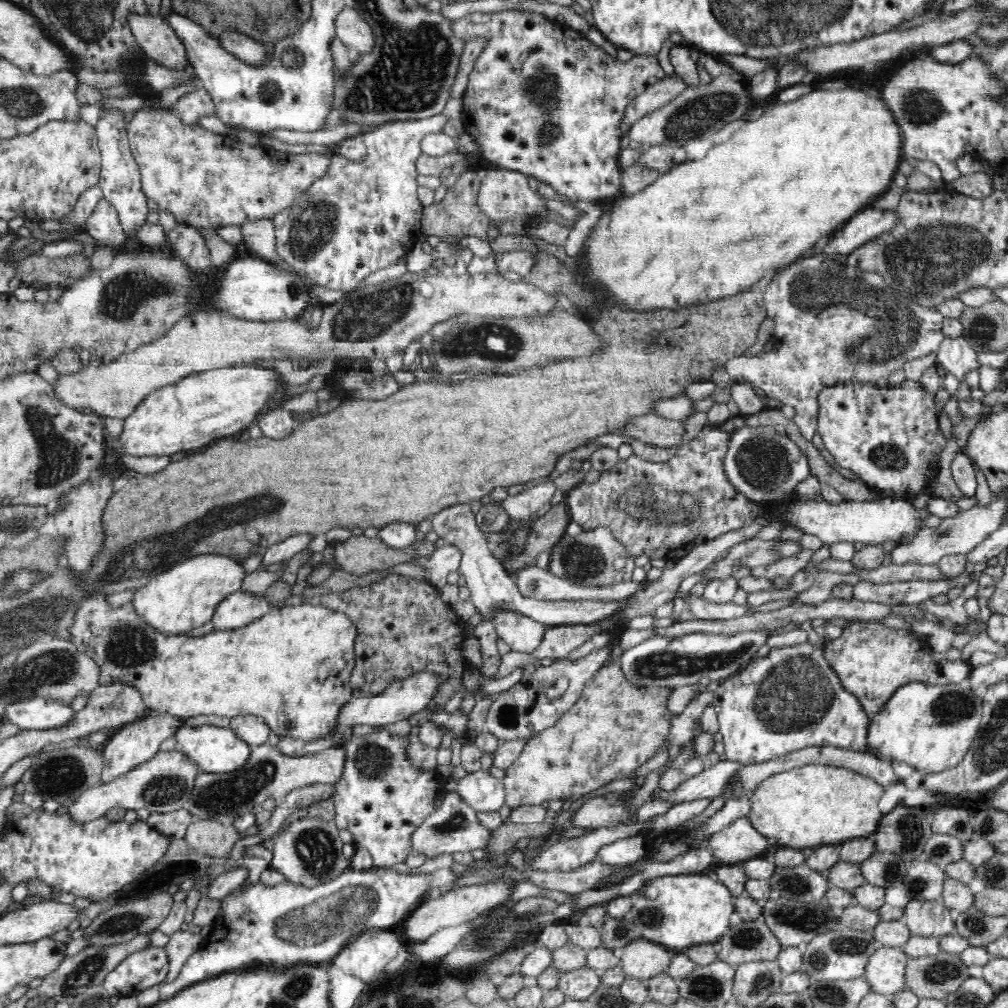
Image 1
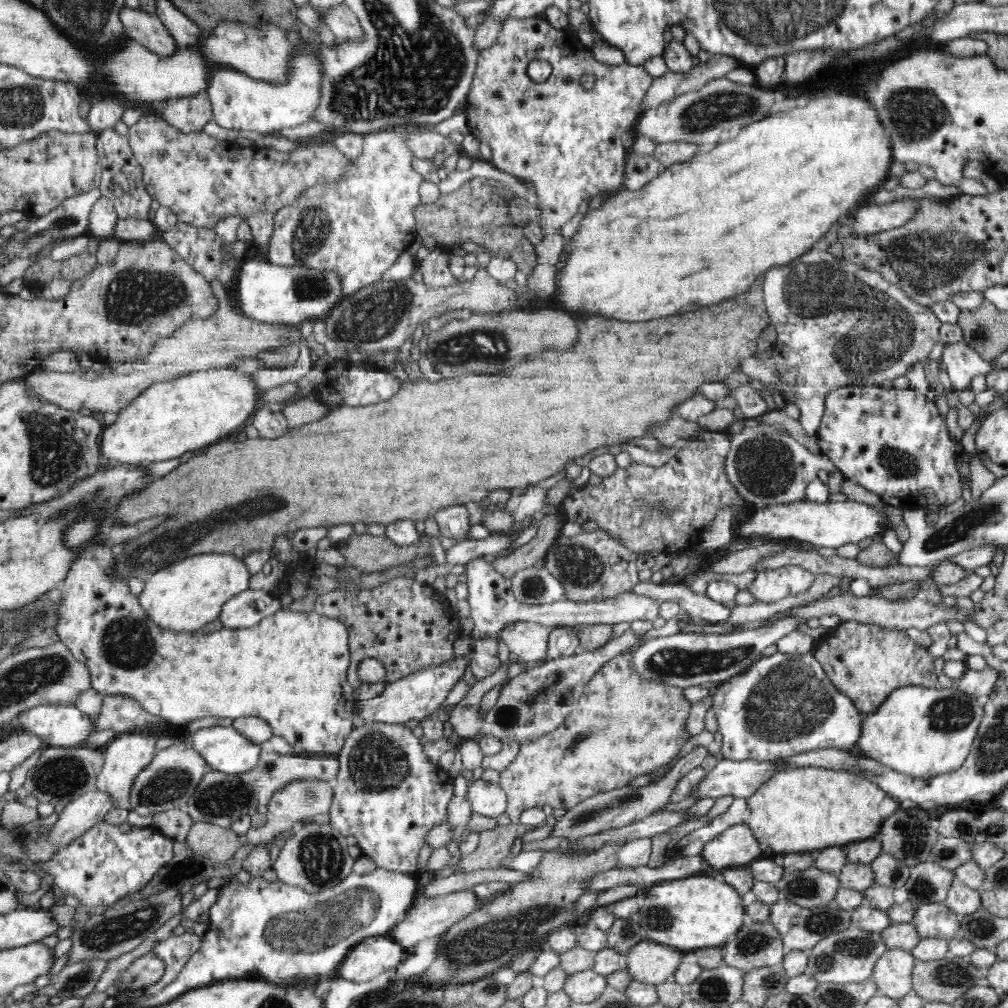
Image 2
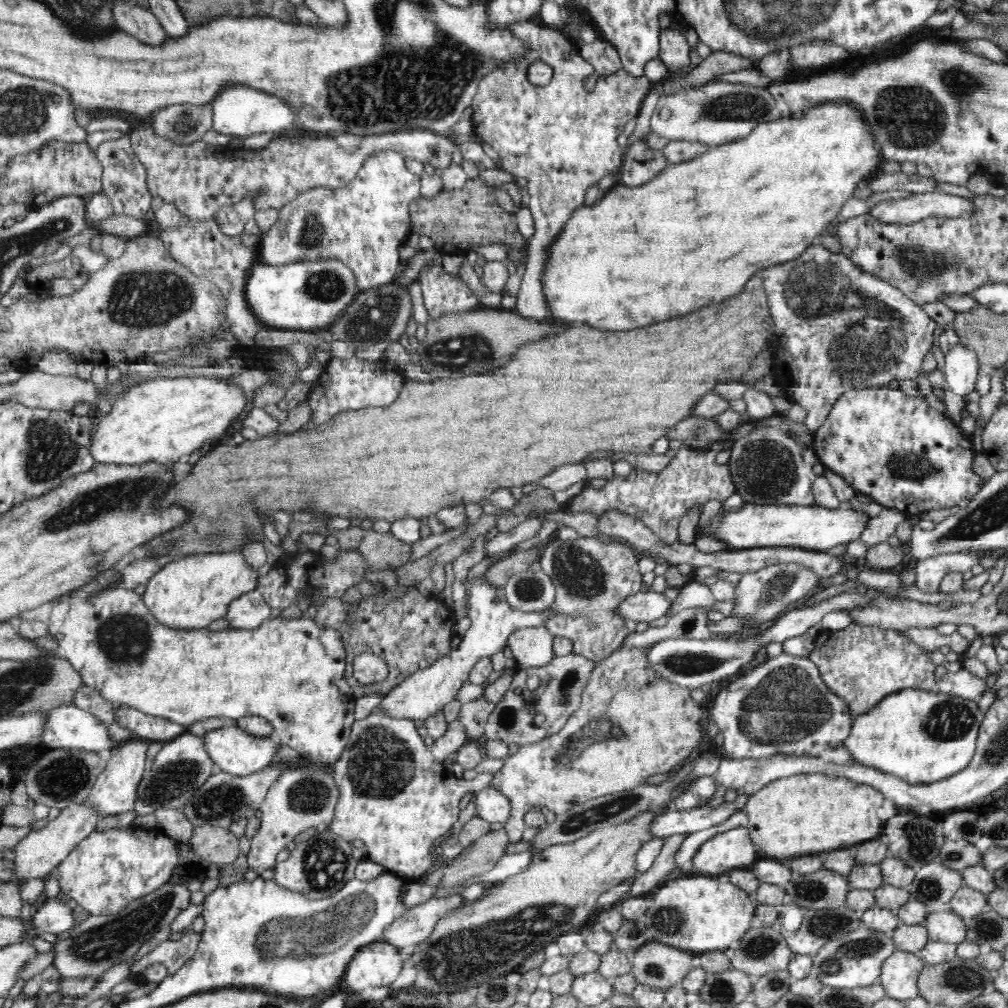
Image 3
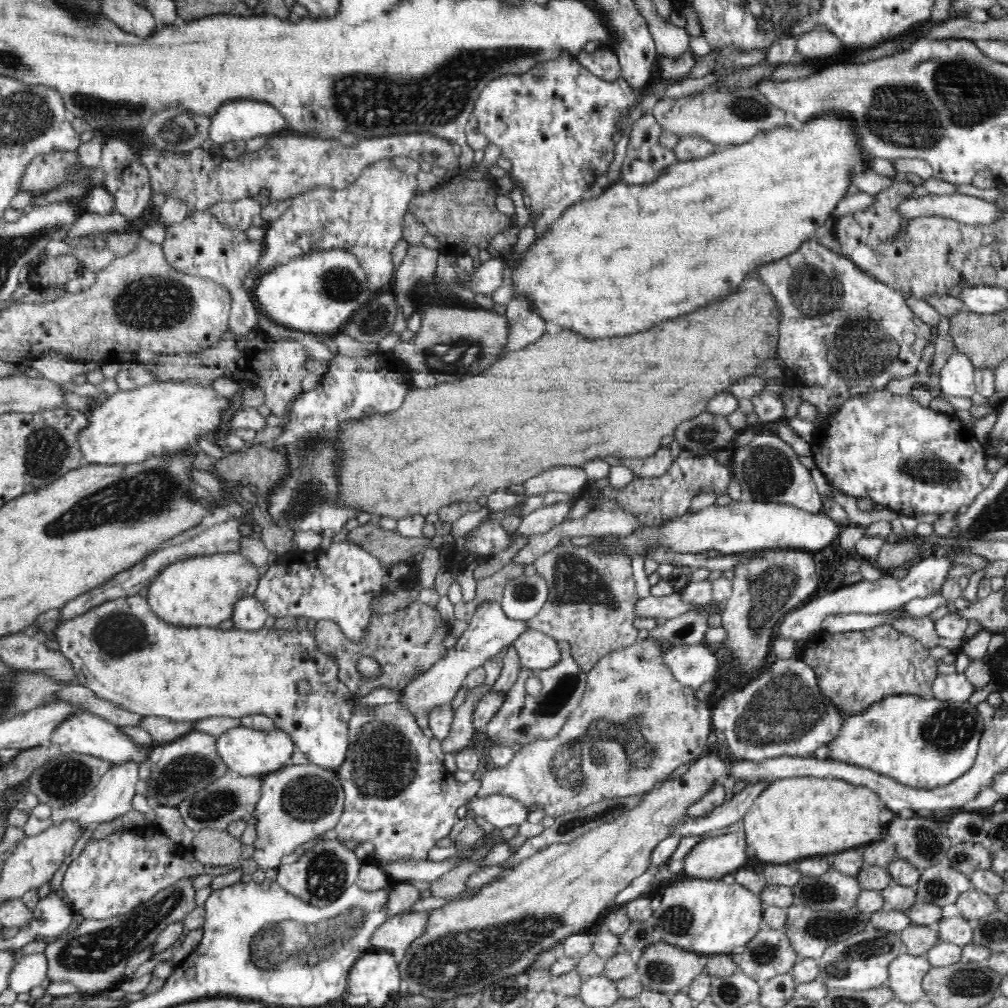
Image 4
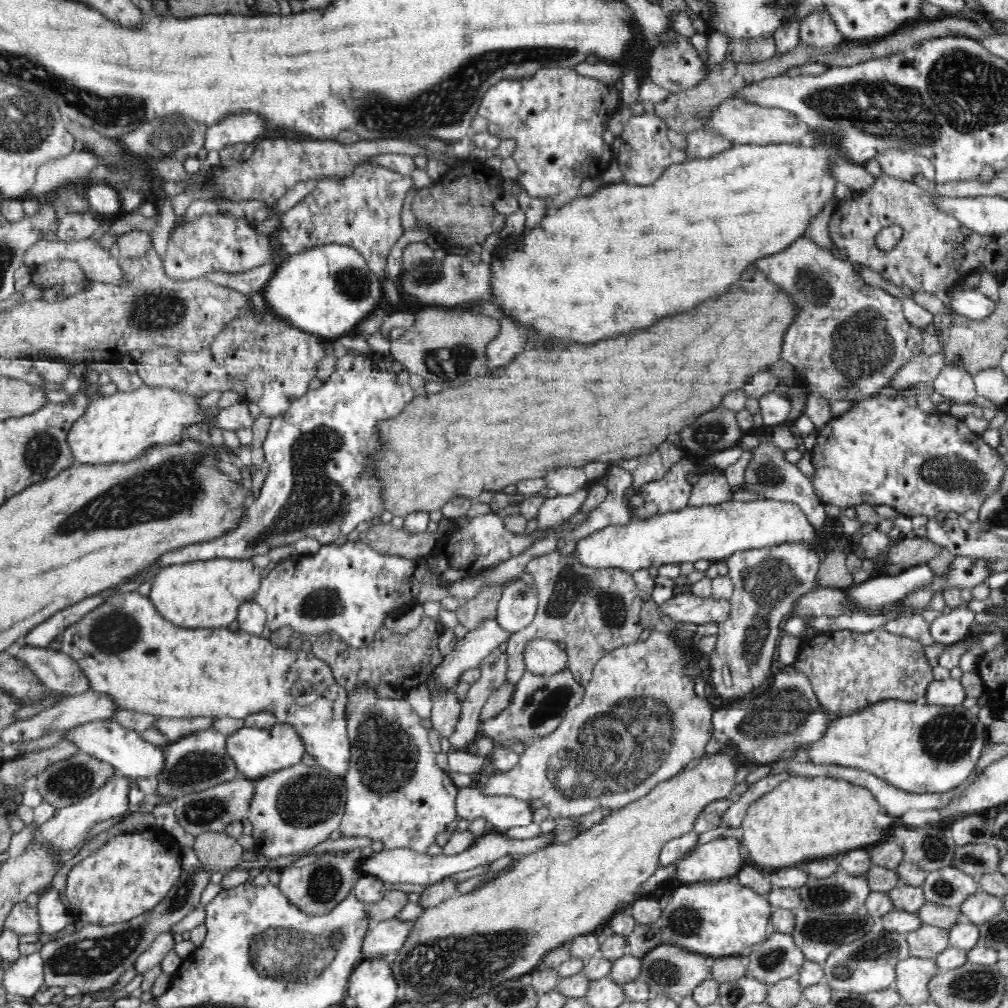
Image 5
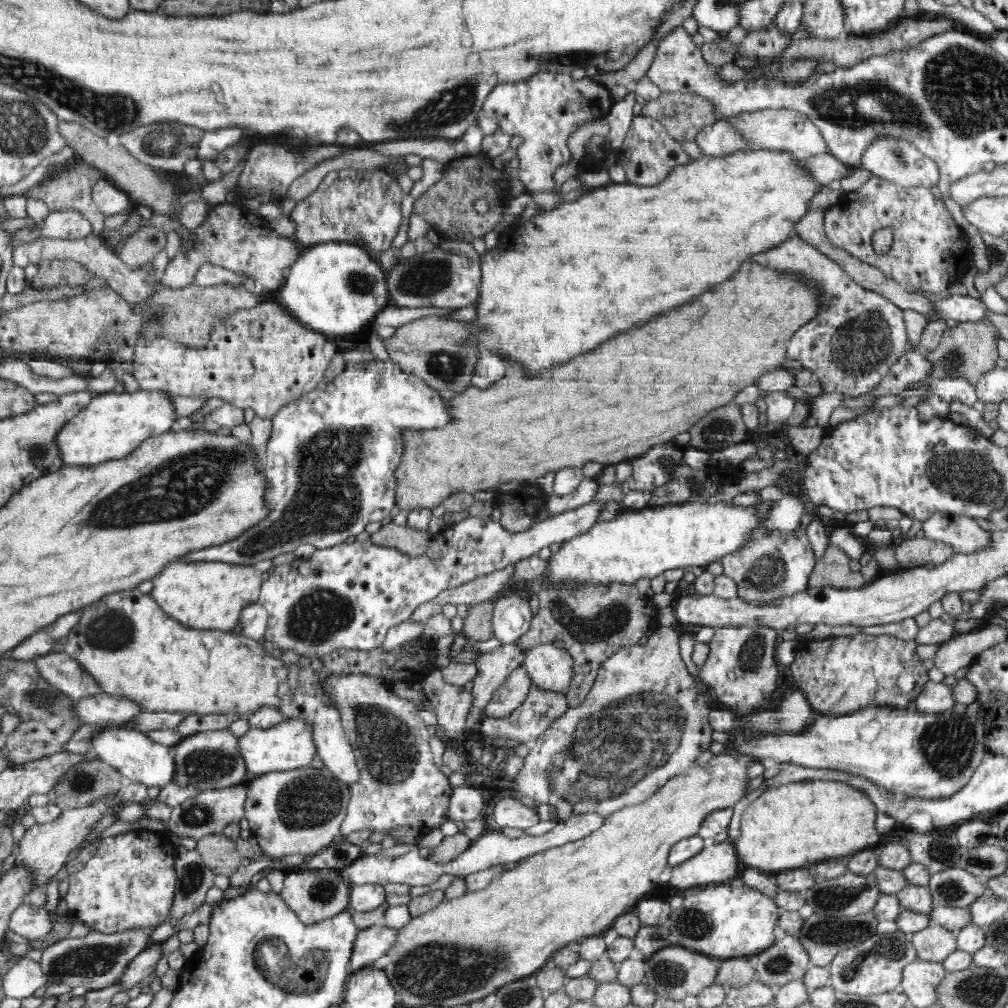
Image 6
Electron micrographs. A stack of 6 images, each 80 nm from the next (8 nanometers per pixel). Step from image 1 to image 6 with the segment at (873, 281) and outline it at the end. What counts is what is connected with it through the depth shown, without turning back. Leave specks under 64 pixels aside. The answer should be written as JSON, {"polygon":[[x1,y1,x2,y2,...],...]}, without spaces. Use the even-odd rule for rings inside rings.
{"polygon":[[796,234,770,251,758,252,752,260,773,271,792,272,804,280,812,280,822,298,818,316,798,330,788,344,788,358,800,360,804,369,816,374,824,392,866,394,868,386,875,390,900,356,908,354,912,345,907,337,903,311,879,293,867,290,851,280,848,273]]}

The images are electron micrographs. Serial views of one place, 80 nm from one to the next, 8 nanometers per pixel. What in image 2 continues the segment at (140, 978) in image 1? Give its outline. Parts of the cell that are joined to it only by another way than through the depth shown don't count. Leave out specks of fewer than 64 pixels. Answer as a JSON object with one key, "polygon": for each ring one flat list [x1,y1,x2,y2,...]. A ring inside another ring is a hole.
{"polygon":[[144,954,123,972,117,981,121,990,145,990,151,984,158,982,165,973,165,964,154,955]]}

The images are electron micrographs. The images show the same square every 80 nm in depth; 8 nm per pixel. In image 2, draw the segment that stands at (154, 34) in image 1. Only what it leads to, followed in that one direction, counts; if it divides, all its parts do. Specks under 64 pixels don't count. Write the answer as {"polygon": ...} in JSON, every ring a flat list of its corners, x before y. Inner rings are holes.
{"polygon":[[123,8,119,11,119,17,127,36,150,52,165,58,175,54,176,41,155,12,149,13,141,8]]}

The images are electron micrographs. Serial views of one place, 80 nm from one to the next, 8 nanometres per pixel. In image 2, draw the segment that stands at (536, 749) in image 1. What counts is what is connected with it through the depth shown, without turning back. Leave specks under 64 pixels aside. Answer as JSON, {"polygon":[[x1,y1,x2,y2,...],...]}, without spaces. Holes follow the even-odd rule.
{"polygon":[[630,649,626,653,620,653,618,656,614,656,614,658,608,660,606,664,602,664,598,669,598,672,595,672,594,676,592,676,592,678,585,684,585,689,579,703,574,709,572,709,572,712,565,717,565,721,557,729,553,729,552,732,545,733,544,736,541,736,532,742,523,743,518,755,514,758,514,761,501,772,498,783,500,783,500,788,504,789,504,792,507,795,507,809,505,811,511,821,510,824,516,824,517,826,522,825,520,816,522,816,522,812,526,812,525,810,528,810,529,808,548,805,553,809,569,809,588,798,598,796,598,794,630,786,629,783,639,776,657,776,661,771,664,771,666,767,667,769,671,767,676,759,679,759,679,754,684,745,694,736,686,731,686,721,690,716,692,704,686,699,684,688,662,684,661,682,656,682,655,680,650,680,648,678,642,678,637,672,635,672,635,668,633,668,633,652,634,649]]}

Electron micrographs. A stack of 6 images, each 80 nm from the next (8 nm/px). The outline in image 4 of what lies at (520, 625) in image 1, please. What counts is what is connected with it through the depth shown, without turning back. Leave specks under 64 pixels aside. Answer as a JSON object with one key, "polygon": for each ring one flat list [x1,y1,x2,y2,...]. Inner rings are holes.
{"polygon":[[526,630,512,645,524,669,546,670,562,660,559,644,547,633]]}

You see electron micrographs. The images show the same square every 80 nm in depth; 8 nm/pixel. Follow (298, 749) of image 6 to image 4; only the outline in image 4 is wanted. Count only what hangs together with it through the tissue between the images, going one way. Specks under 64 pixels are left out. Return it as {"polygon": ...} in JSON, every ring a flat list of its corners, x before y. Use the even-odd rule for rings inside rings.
{"polygon":[[242,725,228,729,217,737,217,754,221,761,237,776,266,776,292,764,296,746,287,732,275,726,272,730,258,731]]}

